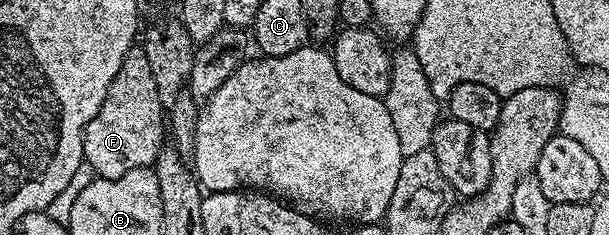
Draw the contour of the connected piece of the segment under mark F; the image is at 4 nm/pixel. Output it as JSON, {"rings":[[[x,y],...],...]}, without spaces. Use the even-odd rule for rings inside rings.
{"rings":[[[134,45],[127,57],[123,57],[123,65],[119,65],[119,73],[115,73],[107,97],[103,97],[103,105],[99,105],[99,113],[87,125],[83,137],[84,162],[90,163],[102,179],[123,177],[131,169],[152,168],[166,139],[167,115],[160,105],[147,53],[141,45]]]}

